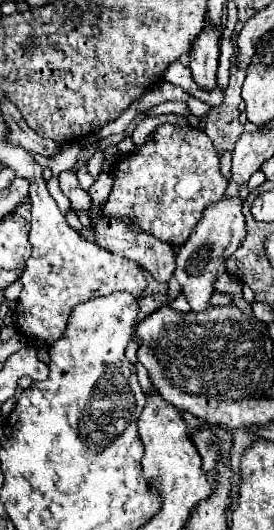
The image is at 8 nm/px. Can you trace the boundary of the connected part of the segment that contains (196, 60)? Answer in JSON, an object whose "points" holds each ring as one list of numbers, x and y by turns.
{"points":[[209,23,197,37,197,41,191,47,191,71,195,83,211,91,217,87,217,65,219,65,219,33,221,27,211,27]]}

